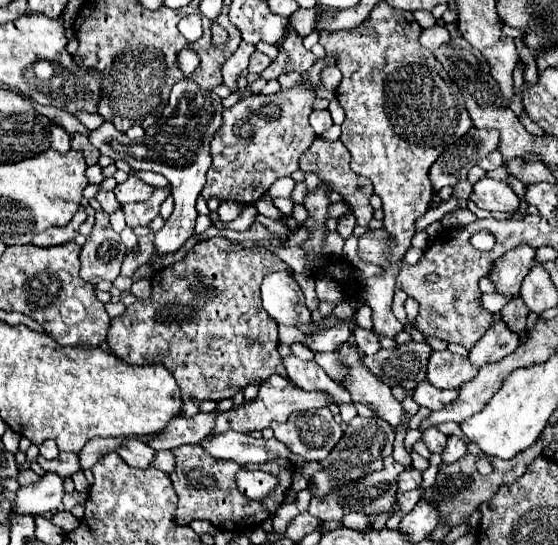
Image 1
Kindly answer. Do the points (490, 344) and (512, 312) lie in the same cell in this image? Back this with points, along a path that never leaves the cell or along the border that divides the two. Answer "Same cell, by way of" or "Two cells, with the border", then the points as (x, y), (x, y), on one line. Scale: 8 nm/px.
Two cells, with the border (499, 314), (501, 321), (504, 323), (504, 326), (507, 326), (513, 333), (516, 333), (519, 336)

